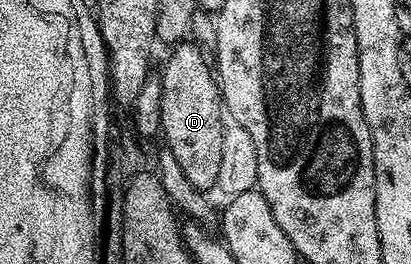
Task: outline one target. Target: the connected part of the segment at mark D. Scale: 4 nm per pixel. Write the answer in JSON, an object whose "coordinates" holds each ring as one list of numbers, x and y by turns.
{"coordinates":[[192,41,175,44,171,51,164,76,158,79,162,139,165,139,166,148,174,153,187,180,200,191,208,193,216,187,218,173,222,169,226,115,222,110,220,85,209,56,207,59]]}

